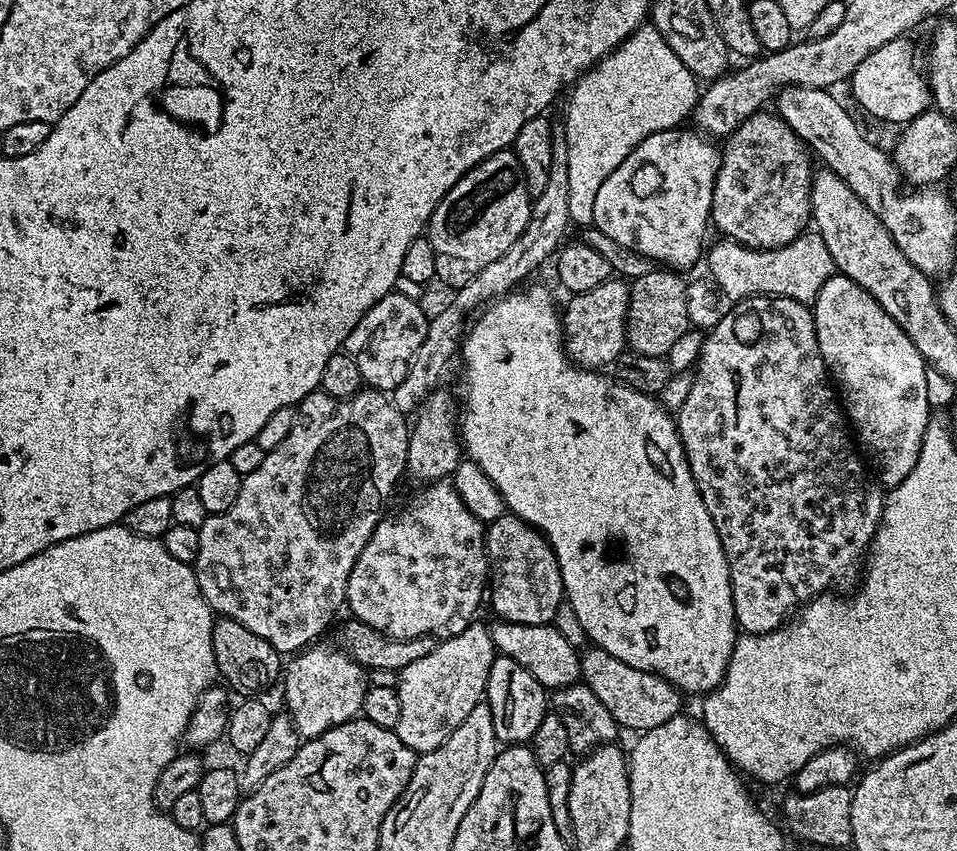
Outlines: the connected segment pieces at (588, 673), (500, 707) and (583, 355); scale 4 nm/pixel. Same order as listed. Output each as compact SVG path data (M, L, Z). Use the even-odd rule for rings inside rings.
M588 646L580 657L580 674L582 683L594 690L594 695L606 710L615 718L621 729L629 728L632 734L646 730L654 730L654 726L662 726L662 722L670 722L670 718L681 715L680 699L682 693L668 680L658 674L638 670L634 666L626 666L614 654L605 648Z
M497 655L490 666L486 703L490 706L490 714L494 714L494 734L501 745L527 745L532 739L534 730L538 730L542 718L550 711L550 696L544 687L526 670L526 666L518 666L514 658Z
M613 278L606 282L602 282L602 286L594 286L594 290L586 290L585 292L575 293L575 295L569 299L572 301L569 302L568 309L563 309L562 312L562 331L564 333L564 351L567 352L568 358L573 364L589 370L604 370L607 369L604 368L607 364L608 367L615 365L617 358L620 357L620 355L626 350L626 341L628 338L628 290L629 285L625 283L623 279Z

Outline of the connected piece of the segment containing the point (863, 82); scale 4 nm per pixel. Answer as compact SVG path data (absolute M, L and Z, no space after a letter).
M901 38L894 42L886 42L886 46L878 46L870 58L866 58L854 70L850 77L852 84L852 96L873 116L876 120L889 120L892 124L903 126L909 124L914 118L918 118L922 113L929 111L933 107L932 91L929 88L927 75L916 65L916 60L912 57L912 44L908 38Z

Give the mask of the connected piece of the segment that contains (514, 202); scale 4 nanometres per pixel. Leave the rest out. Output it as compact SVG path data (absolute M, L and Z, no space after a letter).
M505 150L487 156L482 163L474 166L462 178L458 178L455 186L438 202L434 214L428 220L426 235L434 246L434 266L436 280L449 284L457 290L469 283L478 273L486 269L490 262L502 257L506 250L517 241L518 236L526 230L530 222L530 210L534 197L529 194L522 166L518 162L515 151Z

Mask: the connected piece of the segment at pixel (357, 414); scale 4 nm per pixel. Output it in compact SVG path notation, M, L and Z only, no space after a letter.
M317 390L295 405L295 409L296 417L290 434L286 434L286 438L280 445L274 446L274 450L265 452L254 474L243 476L242 490L238 490L238 499L234 502L234 506L230 506L230 510L209 514L205 518L204 525L200 528L198 558L194 565L196 581L202 590L205 602L210 605L213 613L217 617L225 616L234 622L242 622L246 630L258 634L258 638L266 638L266 642L270 642L270 646L274 646L274 650L281 654L296 654L317 643L323 637L320 635L327 630L332 615L339 608L345 607L344 595L346 582L350 578L350 570L354 570L354 562L358 562L358 554L362 554L366 542L370 542L370 534L374 534L378 522L382 519L382 513L385 511L383 510L384 503L387 502L392 487L399 482L400 475L402 477L405 475L408 467L410 424L405 413L399 412L385 393L361 390L355 392L350 398L339 400Z

